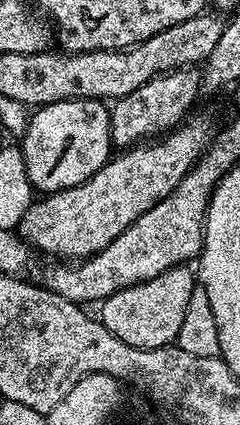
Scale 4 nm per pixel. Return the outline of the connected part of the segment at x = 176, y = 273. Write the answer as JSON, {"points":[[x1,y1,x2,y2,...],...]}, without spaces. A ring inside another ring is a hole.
{"points":[[175,265,170,271,162,271,154,279,141,285,126,287,105,301,99,302,98,319,122,343,139,349,162,349,175,342,178,330,182,328,182,319,186,316,186,307,190,304,190,295,197,285,197,278,191,268]]}

